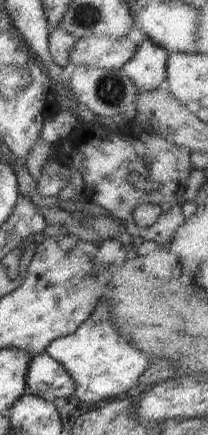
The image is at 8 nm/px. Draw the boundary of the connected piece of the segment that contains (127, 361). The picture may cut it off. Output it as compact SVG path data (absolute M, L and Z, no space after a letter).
M105 299L99 301L93 313L71 335L58 337L45 349L75 382L75 391L71 395L73 401L95 401L93 405L97 405L114 399L137 386L141 373L157 361L154 353L137 349L126 340L124 333L114 329L110 319L110 303Z

